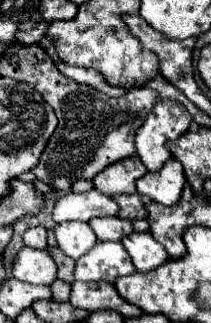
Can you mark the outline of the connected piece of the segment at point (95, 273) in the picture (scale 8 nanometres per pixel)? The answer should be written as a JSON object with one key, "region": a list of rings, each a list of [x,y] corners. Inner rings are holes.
{"region":[[[97,241],[97,245],[77,261],[75,279],[77,281],[109,281],[113,283],[121,275],[135,273],[133,261],[125,253],[121,243]]]}

